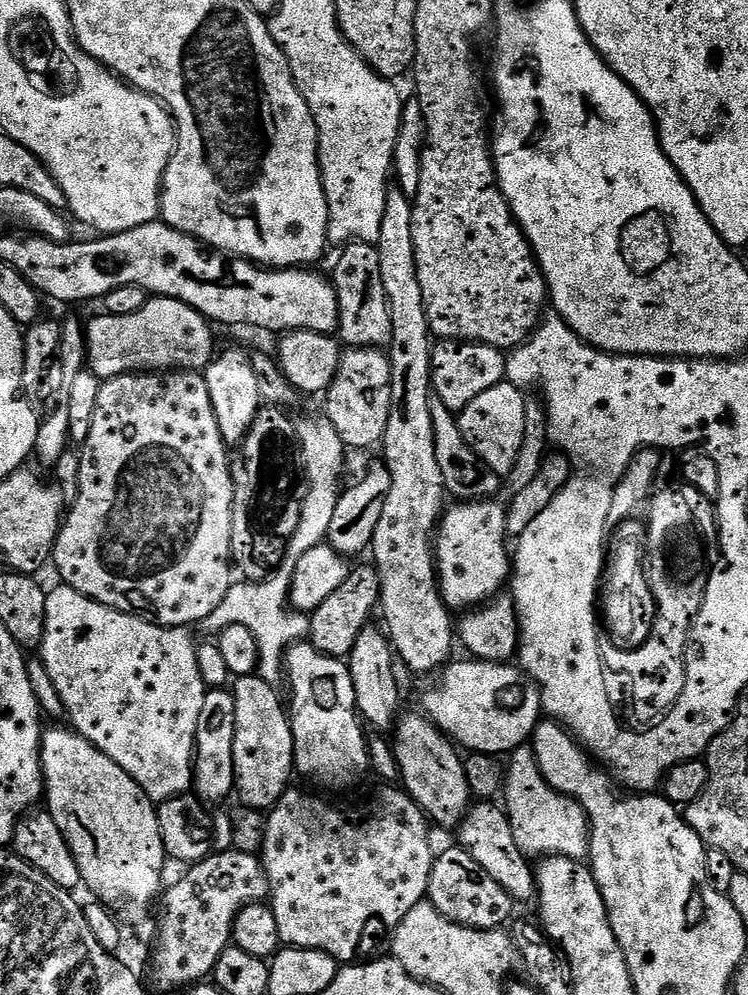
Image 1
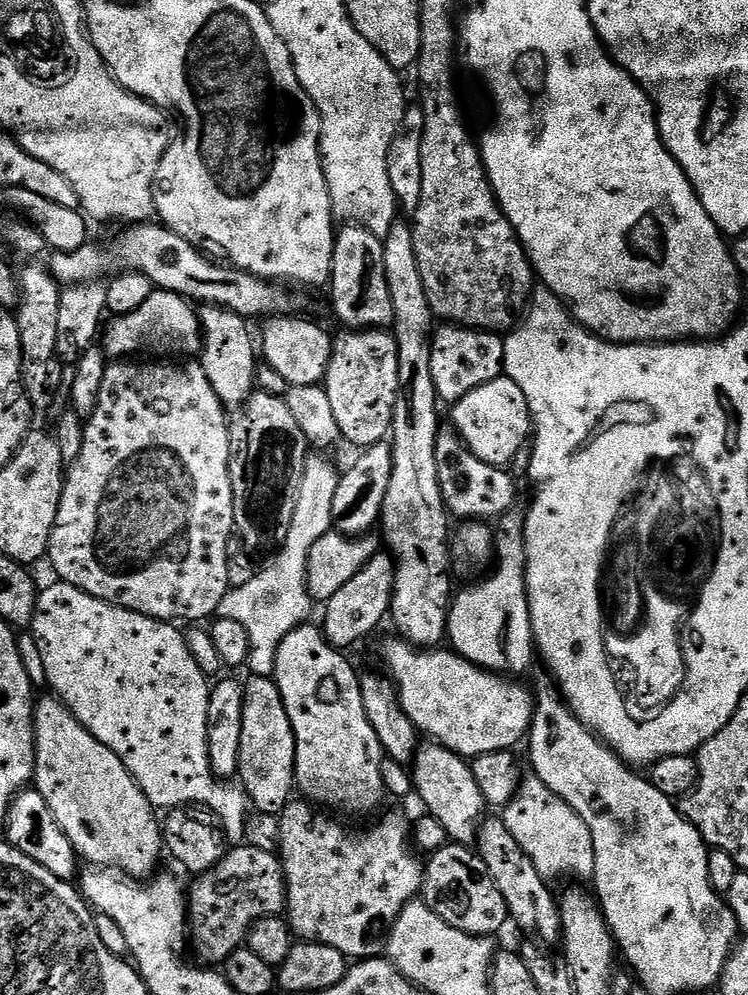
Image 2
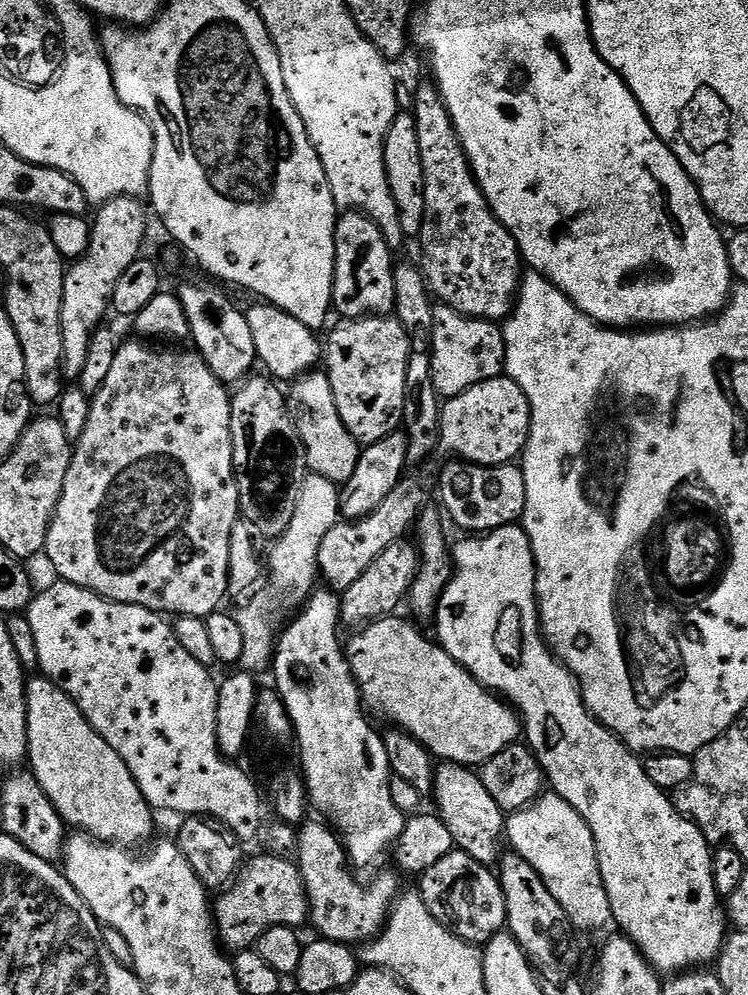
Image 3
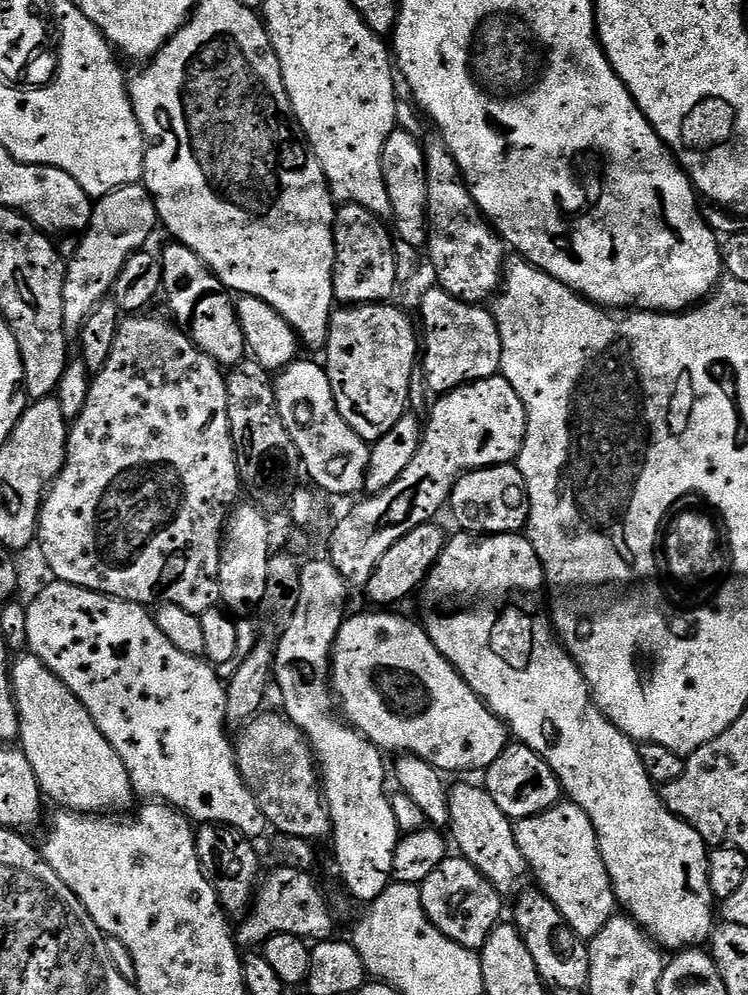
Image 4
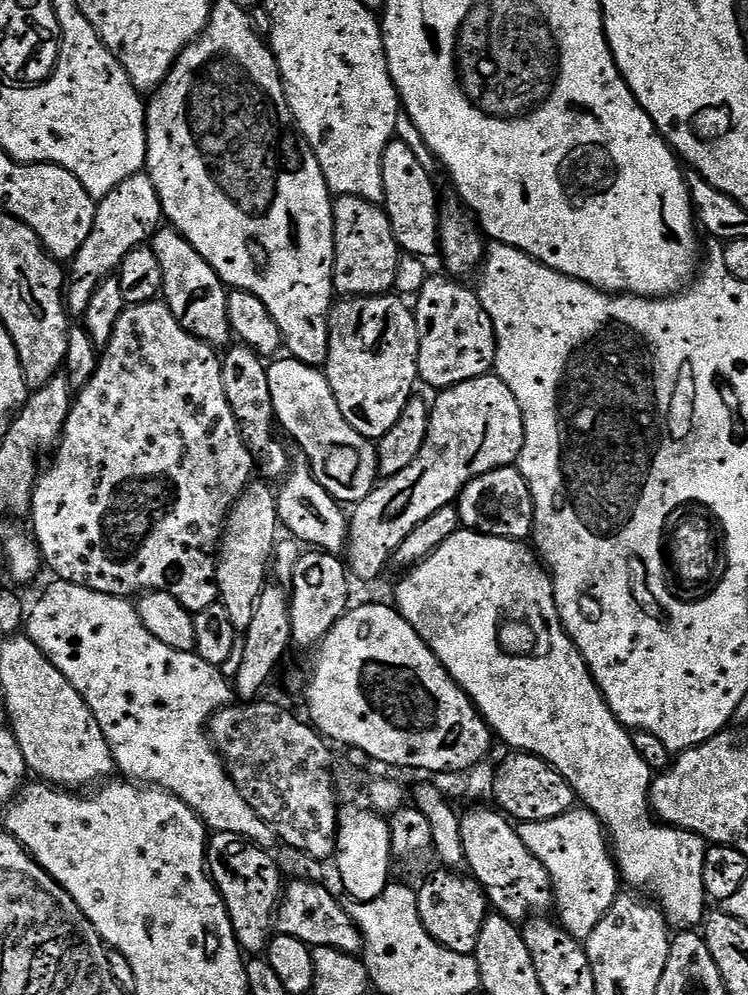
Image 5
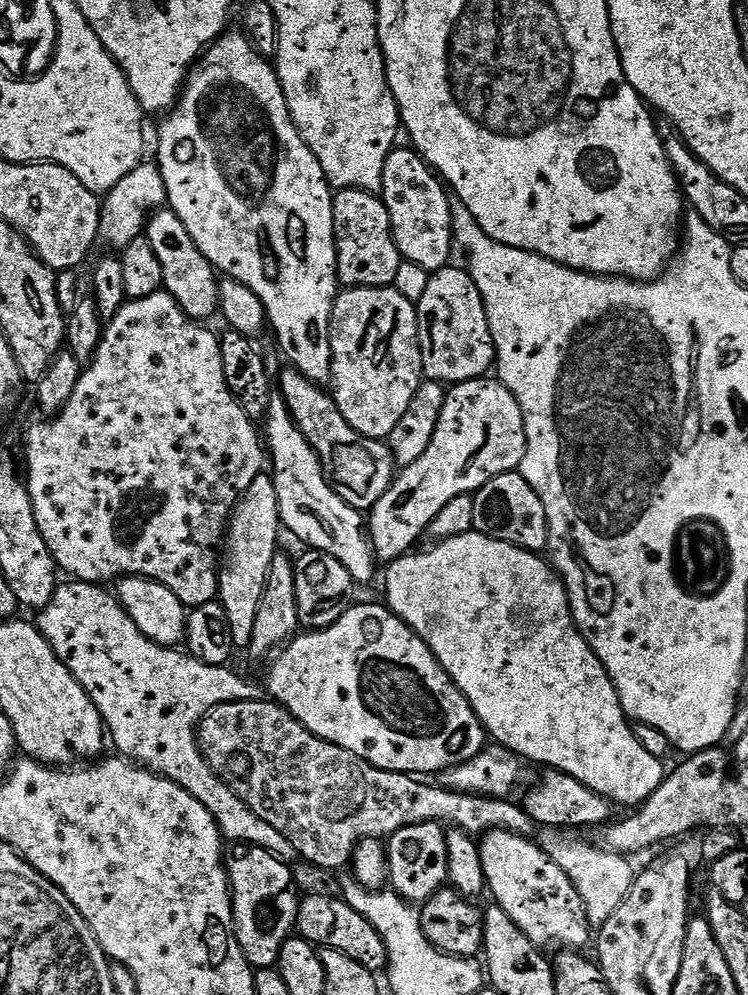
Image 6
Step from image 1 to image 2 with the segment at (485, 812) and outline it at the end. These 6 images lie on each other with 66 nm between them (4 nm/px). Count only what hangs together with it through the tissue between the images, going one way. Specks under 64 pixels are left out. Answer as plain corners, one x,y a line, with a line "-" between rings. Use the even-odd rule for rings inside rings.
503,818
485,819
480,825
478,837
478,855
483,860
490,878
494,878
494,886
502,890
502,898
506,898
509,917
525,932
529,941
535,941
540,946
546,944
559,945
562,940
560,926
560,905
557,897
552,897
549,881
526,858
522,846
514,842
514,834
506,830
506,822

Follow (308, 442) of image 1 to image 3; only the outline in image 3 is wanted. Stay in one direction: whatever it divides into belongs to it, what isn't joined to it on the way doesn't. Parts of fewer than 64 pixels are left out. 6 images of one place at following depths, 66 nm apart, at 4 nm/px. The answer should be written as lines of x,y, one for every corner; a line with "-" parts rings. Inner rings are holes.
315,474
305,475
304,481
302,482
302,490
298,494
298,502
296,503
296,509
294,510
294,518
290,518
290,526
286,526
286,530
283,532
283,534
280,535
279,540
275,541
275,543
271,545
272,557
270,557
269,560
267,557
266,560
267,571
268,568
270,571
272,571
272,573
270,573
269,576
268,573
266,576
266,584
268,580
268,593
265,594
264,600
249,599
247,601
247,603
249,602
249,604
246,605
245,608
241,610
241,612
237,611
235,613
236,621
239,622
239,624
242,626
242,658
240,659
239,667
243,669
243,671
251,672
253,674
261,674
260,672
267,673
269,671
270,665
272,663
273,655
276,651
276,641
282,631
282,623
280,624
280,619
282,619
283,616
287,614
287,612
293,611
292,613
295,613
297,610
303,608
308,597
312,595
314,589
317,587
318,569
316,567
316,563
318,562
318,550
322,546
322,538
326,538
326,534
330,534
330,530
334,530
334,526
338,523
341,523
342,520
340,514
341,495
342,495
341,489
334,482
330,482
326,478
322,478
321,476
317,476

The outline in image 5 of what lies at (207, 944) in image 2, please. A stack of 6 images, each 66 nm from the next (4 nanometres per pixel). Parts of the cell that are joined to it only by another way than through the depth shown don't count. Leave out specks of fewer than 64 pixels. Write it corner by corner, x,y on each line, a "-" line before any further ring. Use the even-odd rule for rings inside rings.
292,880
283,889
274,916
274,928
281,936
293,936
309,948
337,948
343,952
359,953
362,948
360,926
355,924
347,907
336,901
324,884
311,884
309,880

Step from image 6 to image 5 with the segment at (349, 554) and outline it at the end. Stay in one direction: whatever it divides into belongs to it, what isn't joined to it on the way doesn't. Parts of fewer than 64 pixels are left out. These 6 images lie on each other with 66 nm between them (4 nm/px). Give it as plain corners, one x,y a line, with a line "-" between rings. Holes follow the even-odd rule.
293,463
287,476
283,477
278,488
276,498
276,514
281,525
284,524
301,540
313,549
322,552
340,554
348,547
349,517
339,500
334,499
330,493
314,478
307,463

